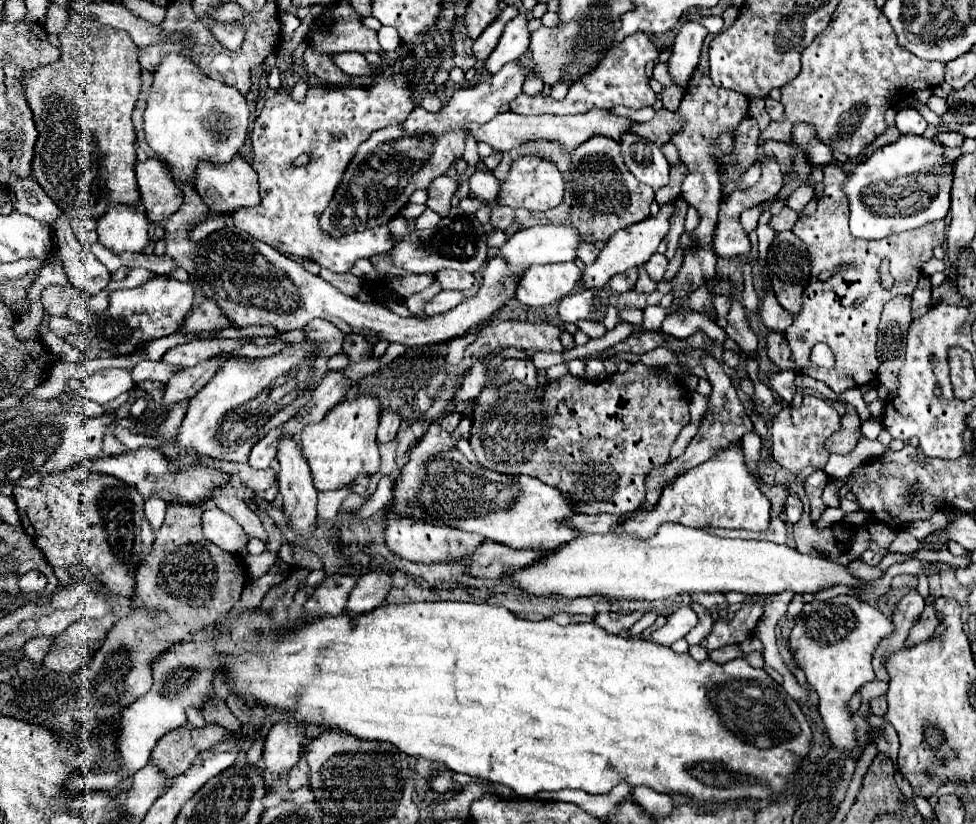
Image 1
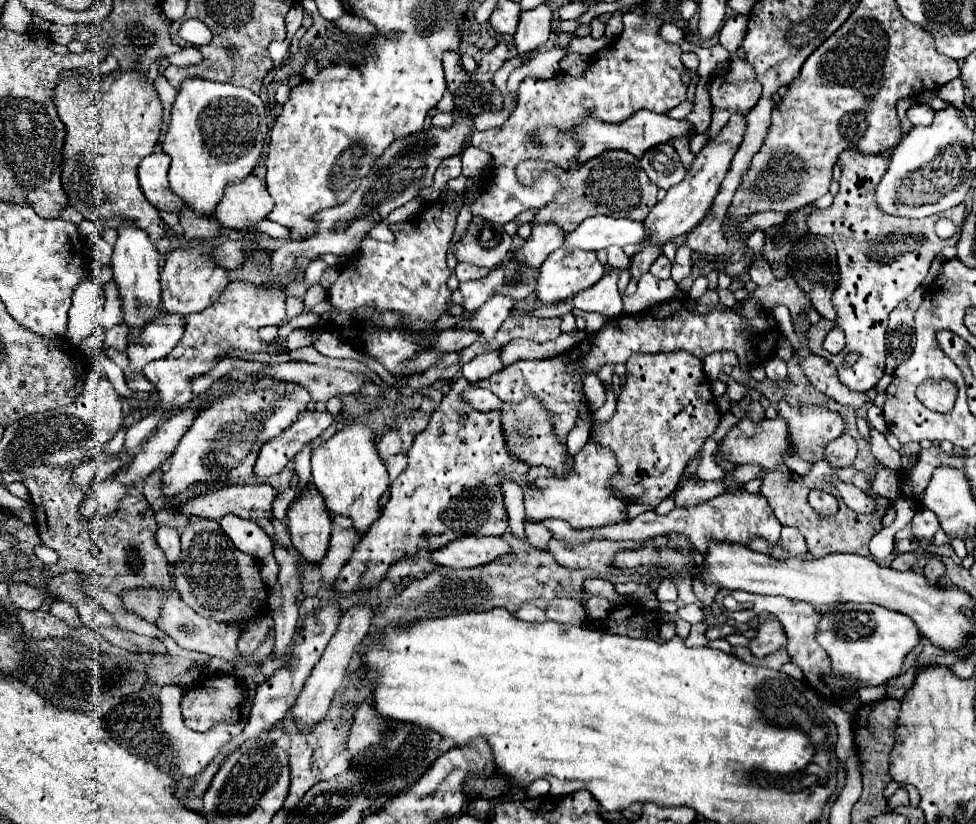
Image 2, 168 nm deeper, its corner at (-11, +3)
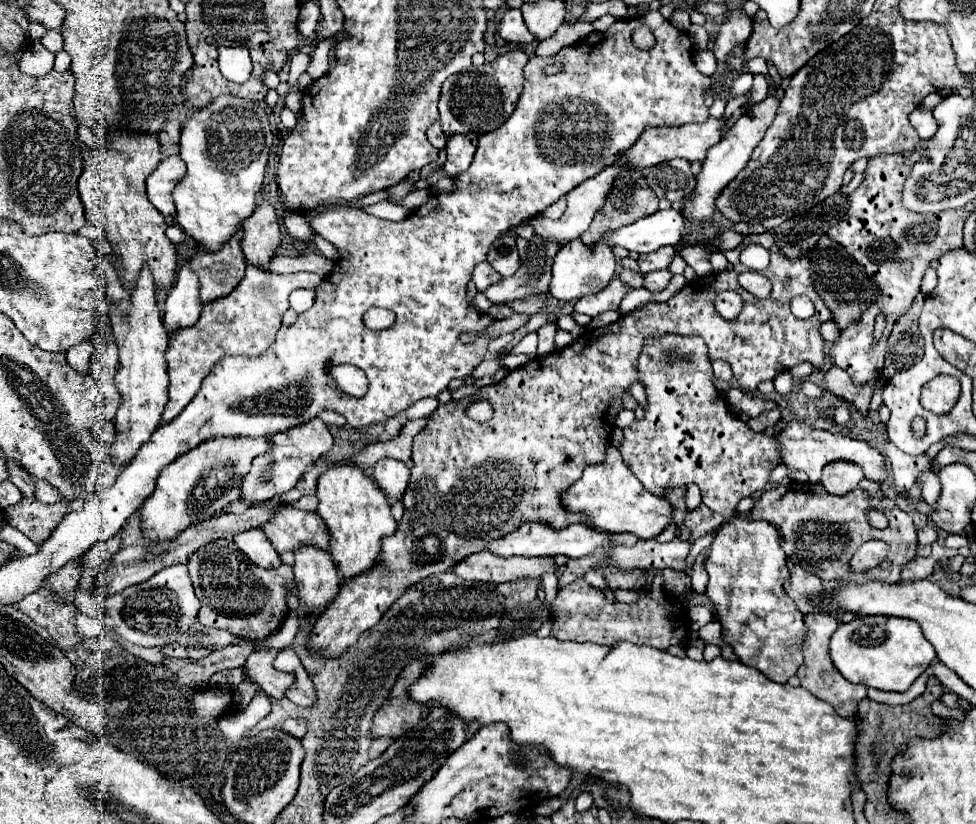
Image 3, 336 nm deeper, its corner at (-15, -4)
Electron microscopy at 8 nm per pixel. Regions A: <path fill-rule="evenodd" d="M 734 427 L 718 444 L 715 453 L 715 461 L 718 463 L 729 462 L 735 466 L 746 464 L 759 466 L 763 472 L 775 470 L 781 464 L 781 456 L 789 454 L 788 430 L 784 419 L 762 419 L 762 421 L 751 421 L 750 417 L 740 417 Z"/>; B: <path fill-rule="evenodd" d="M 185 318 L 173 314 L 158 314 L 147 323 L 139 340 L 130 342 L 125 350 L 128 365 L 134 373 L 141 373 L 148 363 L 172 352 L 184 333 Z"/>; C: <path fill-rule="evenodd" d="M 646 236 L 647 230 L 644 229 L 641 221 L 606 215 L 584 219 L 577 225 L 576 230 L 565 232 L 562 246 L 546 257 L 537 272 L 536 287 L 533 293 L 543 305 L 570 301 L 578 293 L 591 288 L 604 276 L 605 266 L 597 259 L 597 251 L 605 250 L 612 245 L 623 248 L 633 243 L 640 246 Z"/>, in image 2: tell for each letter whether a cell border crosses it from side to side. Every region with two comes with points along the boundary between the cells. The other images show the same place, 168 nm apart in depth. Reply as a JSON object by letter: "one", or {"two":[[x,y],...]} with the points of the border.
{"A":"one","B":"one","C":{"two":[[561,247],[593,250],[595,252]]}}

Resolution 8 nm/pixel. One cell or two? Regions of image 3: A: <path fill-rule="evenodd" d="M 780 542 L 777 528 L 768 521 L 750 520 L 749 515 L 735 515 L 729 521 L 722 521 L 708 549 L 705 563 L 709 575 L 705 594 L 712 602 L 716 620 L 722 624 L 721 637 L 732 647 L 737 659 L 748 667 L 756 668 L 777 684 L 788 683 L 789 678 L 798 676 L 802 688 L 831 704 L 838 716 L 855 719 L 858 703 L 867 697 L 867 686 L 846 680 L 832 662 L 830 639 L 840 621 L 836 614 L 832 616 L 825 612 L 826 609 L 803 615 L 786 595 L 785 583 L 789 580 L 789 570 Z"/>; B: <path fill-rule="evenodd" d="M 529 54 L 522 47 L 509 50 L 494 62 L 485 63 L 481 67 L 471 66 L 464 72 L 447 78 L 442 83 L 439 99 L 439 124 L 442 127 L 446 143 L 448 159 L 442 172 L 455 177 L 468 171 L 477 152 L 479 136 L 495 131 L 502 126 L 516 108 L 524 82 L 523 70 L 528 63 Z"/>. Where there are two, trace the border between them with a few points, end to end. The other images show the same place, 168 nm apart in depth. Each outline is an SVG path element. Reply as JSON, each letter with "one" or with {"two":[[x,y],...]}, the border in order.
{"A":{"two":[[805,615],[803,618],[805,632],[801,642],[803,662],[795,675]]},"B":{"two":[[478,137],[474,133],[468,132],[451,135],[447,139]]}}

